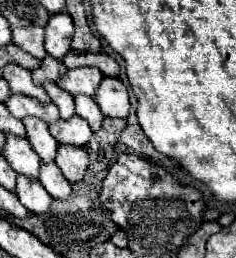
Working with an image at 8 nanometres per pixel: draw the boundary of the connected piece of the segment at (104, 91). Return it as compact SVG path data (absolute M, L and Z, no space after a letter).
M103 77L103 81L97 87L95 101L105 117L111 119L125 119L129 113L129 93L127 87L113 77Z

